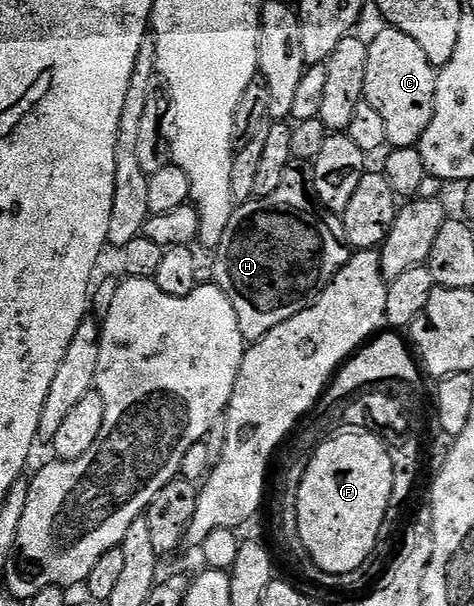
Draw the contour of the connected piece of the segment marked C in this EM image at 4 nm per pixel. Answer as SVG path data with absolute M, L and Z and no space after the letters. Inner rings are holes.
M387 28L368 43L368 68L364 72L364 98L380 112L388 132L388 143L394 150L417 147L426 129L432 124L438 74L436 67L424 56L424 48L404 32Z

